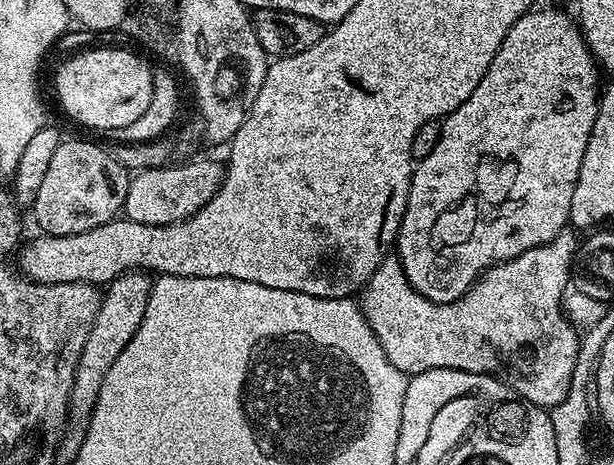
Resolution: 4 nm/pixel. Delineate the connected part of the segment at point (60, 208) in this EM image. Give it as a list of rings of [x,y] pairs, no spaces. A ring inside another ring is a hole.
[[[61,140],[58,151],[54,151],[54,156],[50,159],[50,167],[46,167],[42,187],[38,187],[38,195],[30,206],[30,213],[36,220],[37,227],[40,228],[37,230],[49,237],[82,235],[82,231],[90,231],[94,227],[102,227],[102,223],[117,220],[124,208],[129,180],[129,170],[110,159],[103,144],[95,145],[92,141]]]

